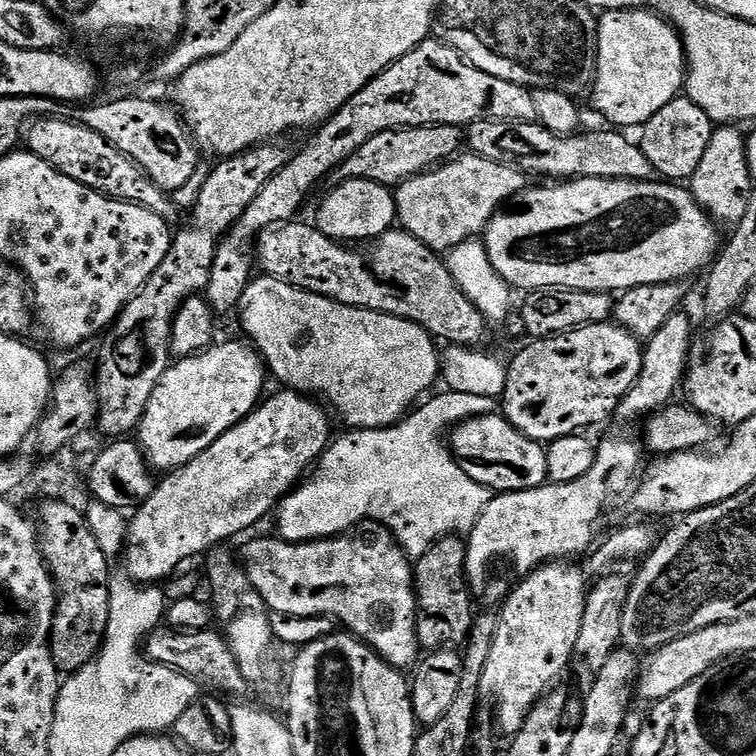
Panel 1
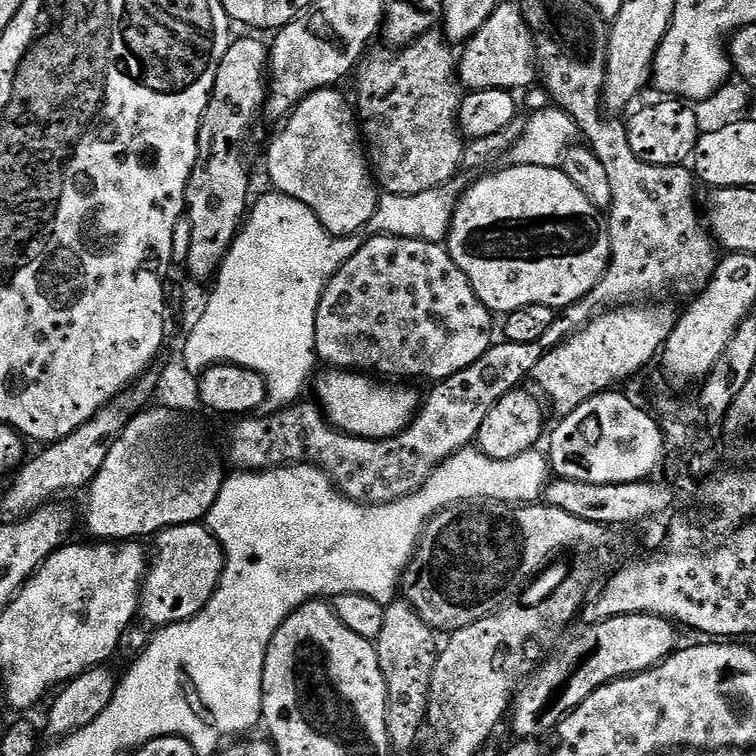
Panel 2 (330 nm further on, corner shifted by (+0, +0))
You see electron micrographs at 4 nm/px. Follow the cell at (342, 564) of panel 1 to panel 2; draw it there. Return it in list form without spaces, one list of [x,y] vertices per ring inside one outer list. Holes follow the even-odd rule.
[[[203,523],[165,528],[164,531],[156,533],[154,543],[156,543],[156,550],[152,552],[148,575],[140,591],[139,615],[145,616],[150,623],[156,624],[157,629],[162,629],[167,628],[169,624],[194,618],[207,606],[224,573],[224,547]]]

